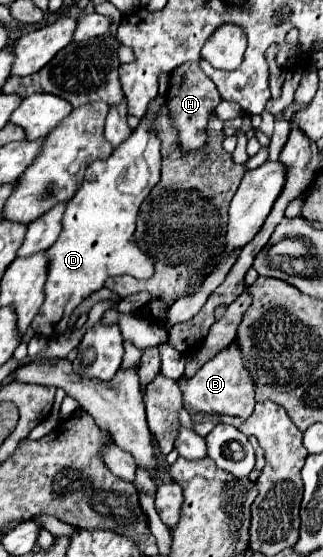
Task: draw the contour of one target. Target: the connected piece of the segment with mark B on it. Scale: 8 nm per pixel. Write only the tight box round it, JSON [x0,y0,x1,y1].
[179,341,255,419]

